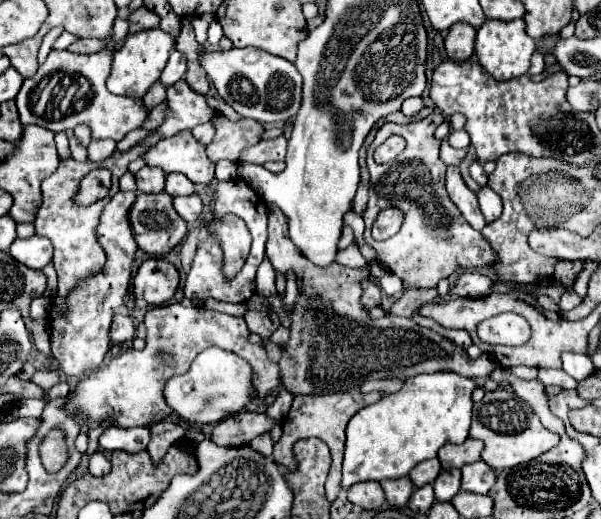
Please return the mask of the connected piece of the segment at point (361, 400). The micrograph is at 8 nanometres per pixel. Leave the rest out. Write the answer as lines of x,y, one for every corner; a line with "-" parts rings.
373,391
373,393
333,393
333,395
297,395
293,399
291,411
283,421
283,435
281,439
275,443
273,447
273,459
277,461
277,465
283,465
287,469
293,469
295,463
291,463
291,445
303,437
319,437
323,439
329,449
331,449
331,471
325,483
325,491
327,491
327,499
335,501
339,491
341,491
341,461
343,461
343,447
345,447
345,425
347,421
363,407
377,403
383,397
381,391

